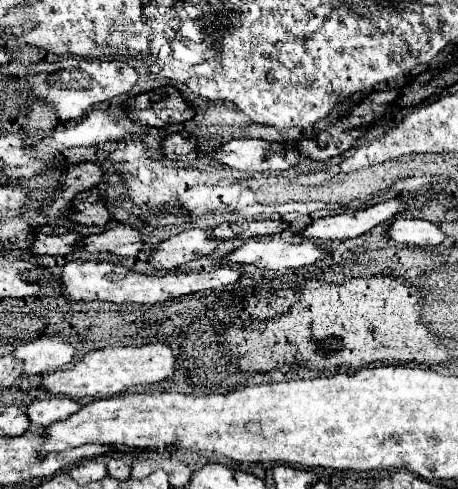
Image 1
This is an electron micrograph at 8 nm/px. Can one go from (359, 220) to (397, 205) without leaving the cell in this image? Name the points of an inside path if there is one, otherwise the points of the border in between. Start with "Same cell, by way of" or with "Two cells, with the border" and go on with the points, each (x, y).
Same cell, by way of (378, 215)

